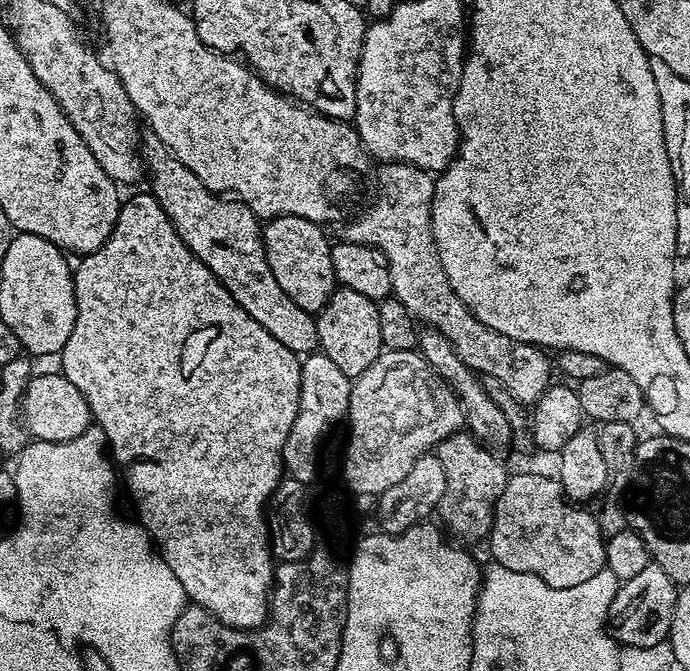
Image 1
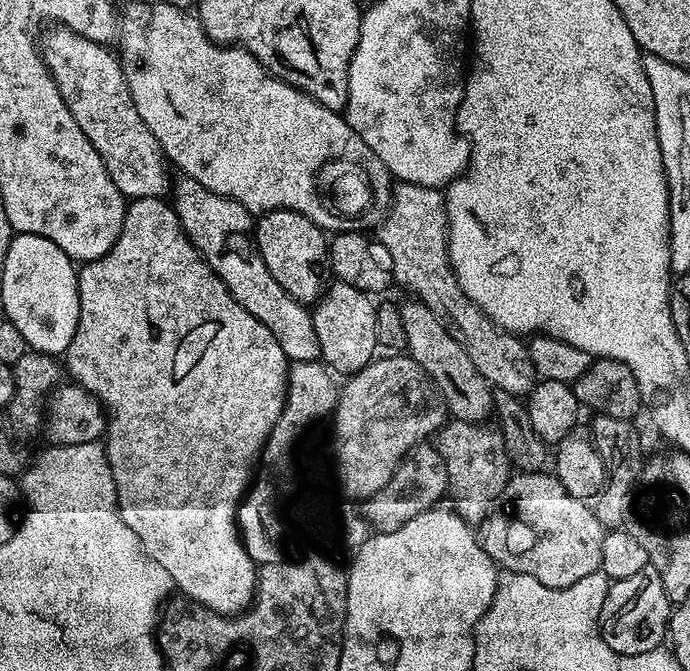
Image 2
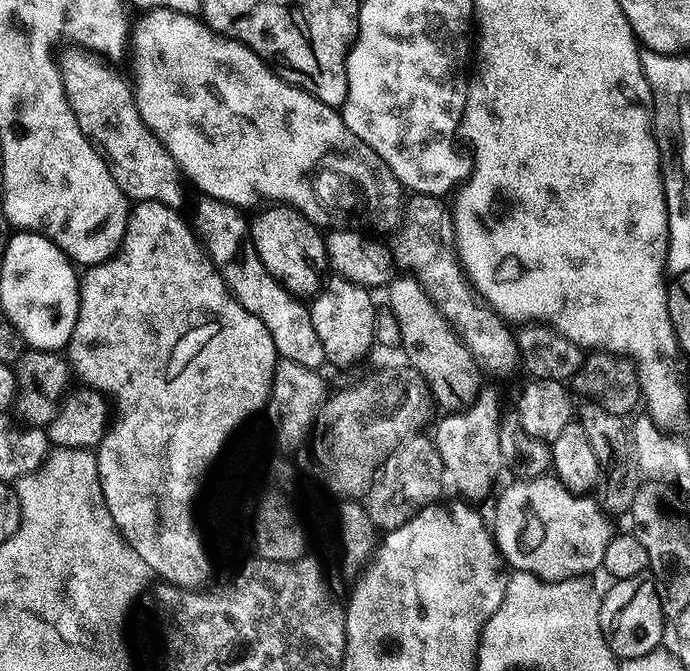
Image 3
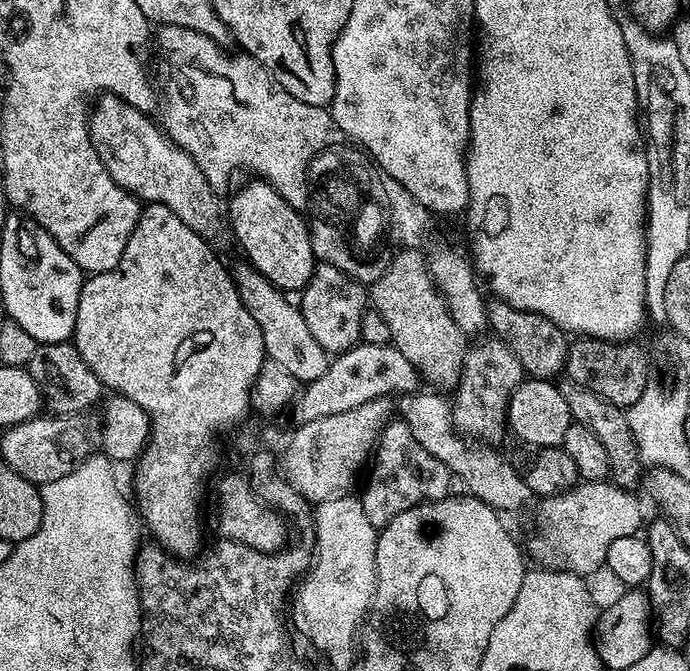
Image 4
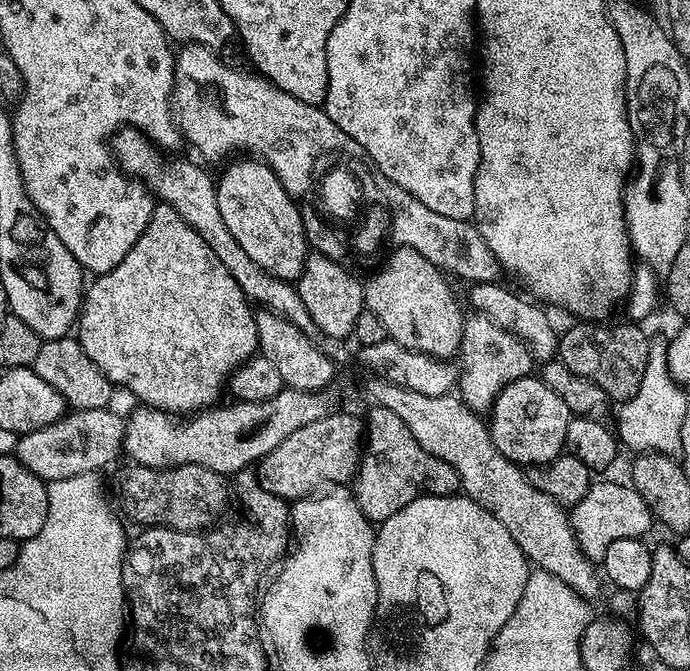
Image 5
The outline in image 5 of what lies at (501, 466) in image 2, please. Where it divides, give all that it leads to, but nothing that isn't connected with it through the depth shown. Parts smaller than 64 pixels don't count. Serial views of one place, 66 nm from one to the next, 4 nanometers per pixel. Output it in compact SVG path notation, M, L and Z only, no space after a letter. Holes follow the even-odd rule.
M472 314L464 321L458 353L458 396L472 412L484 414L510 382L533 375L534 359L528 345L514 333L496 325L485 315Z

